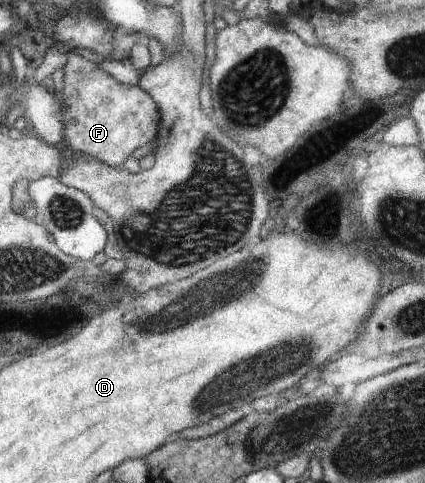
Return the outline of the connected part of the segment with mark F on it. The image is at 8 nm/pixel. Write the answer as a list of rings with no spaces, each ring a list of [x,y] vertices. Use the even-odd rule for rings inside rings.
[[[65,51],[67,63],[62,67],[64,72],[63,122],[65,125],[63,143],[80,154],[85,154],[111,168],[118,168],[132,155],[134,149],[158,138],[161,125],[161,114],[157,103],[140,86],[120,84],[114,77],[99,69],[80,55]]]

